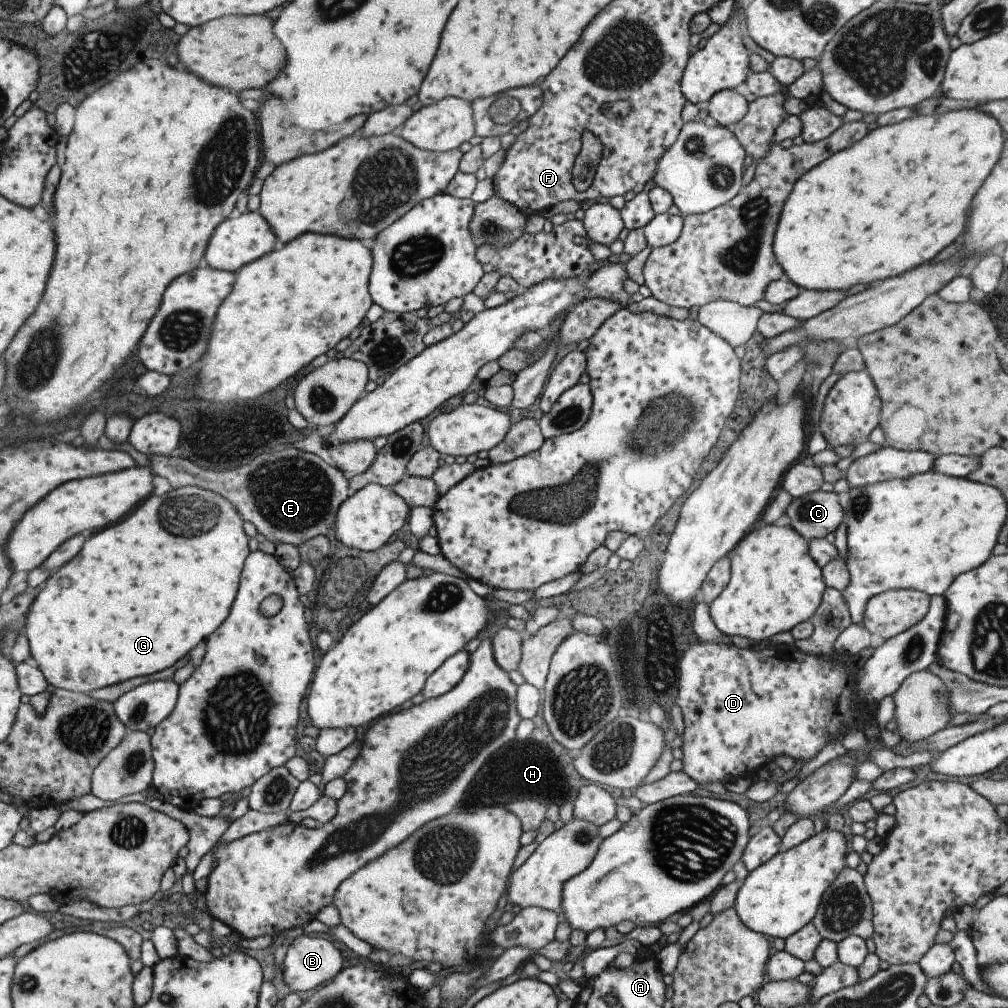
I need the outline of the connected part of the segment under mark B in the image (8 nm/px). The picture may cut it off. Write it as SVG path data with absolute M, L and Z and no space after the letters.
M306 933L299 934L289 942L281 965L283 966L283 982L292 990L292 993L297 994L325 984L344 968L340 951L329 940L321 936L309 936Z

